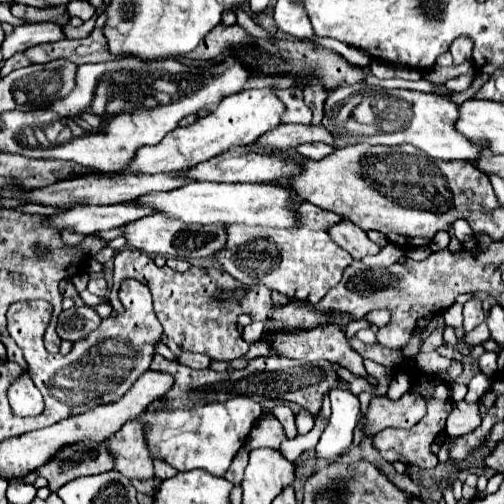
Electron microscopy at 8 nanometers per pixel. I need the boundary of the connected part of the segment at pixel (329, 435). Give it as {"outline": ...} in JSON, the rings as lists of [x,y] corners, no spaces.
{"outline":[[[332,388],[328,396],[332,402],[332,414],[316,446],[316,456],[334,460],[350,448],[352,434],[360,416],[360,402],[358,396],[348,388]]]}

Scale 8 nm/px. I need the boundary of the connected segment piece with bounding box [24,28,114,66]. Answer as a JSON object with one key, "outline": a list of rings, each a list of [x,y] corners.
{"outline":[[[94,28],[88,38],[82,40],[58,40],[50,44],[38,44],[24,52],[34,64],[46,64],[52,60],[72,60],[76,66],[96,64],[114,60],[114,54],[108,54],[108,44],[102,28]]]}

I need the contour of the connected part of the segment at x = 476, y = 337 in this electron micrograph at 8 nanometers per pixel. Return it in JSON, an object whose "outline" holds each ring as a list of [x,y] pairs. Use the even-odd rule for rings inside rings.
{"outline":[[[482,322],[478,328],[474,328],[472,332],[468,332],[468,334],[464,336],[464,340],[466,340],[468,344],[472,344],[472,346],[478,346],[478,344],[482,344],[482,342],[488,340],[488,338],[490,338],[490,332],[488,332],[486,322]]]}

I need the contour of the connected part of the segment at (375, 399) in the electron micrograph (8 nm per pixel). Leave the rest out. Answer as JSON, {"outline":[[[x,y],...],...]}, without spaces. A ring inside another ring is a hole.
{"outline":[[[404,394],[394,402],[386,396],[372,396],[360,424],[364,426],[366,436],[374,436],[386,428],[412,428],[424,414],[426,402],[420,396]]]}

